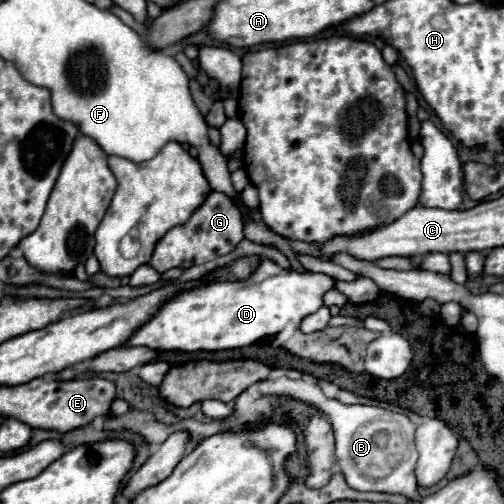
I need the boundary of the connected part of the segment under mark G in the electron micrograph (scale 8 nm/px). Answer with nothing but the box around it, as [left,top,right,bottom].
[148,191,244,273]

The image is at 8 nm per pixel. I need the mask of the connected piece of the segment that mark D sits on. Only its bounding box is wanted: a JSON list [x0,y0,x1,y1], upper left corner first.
[124,257,336,351]

